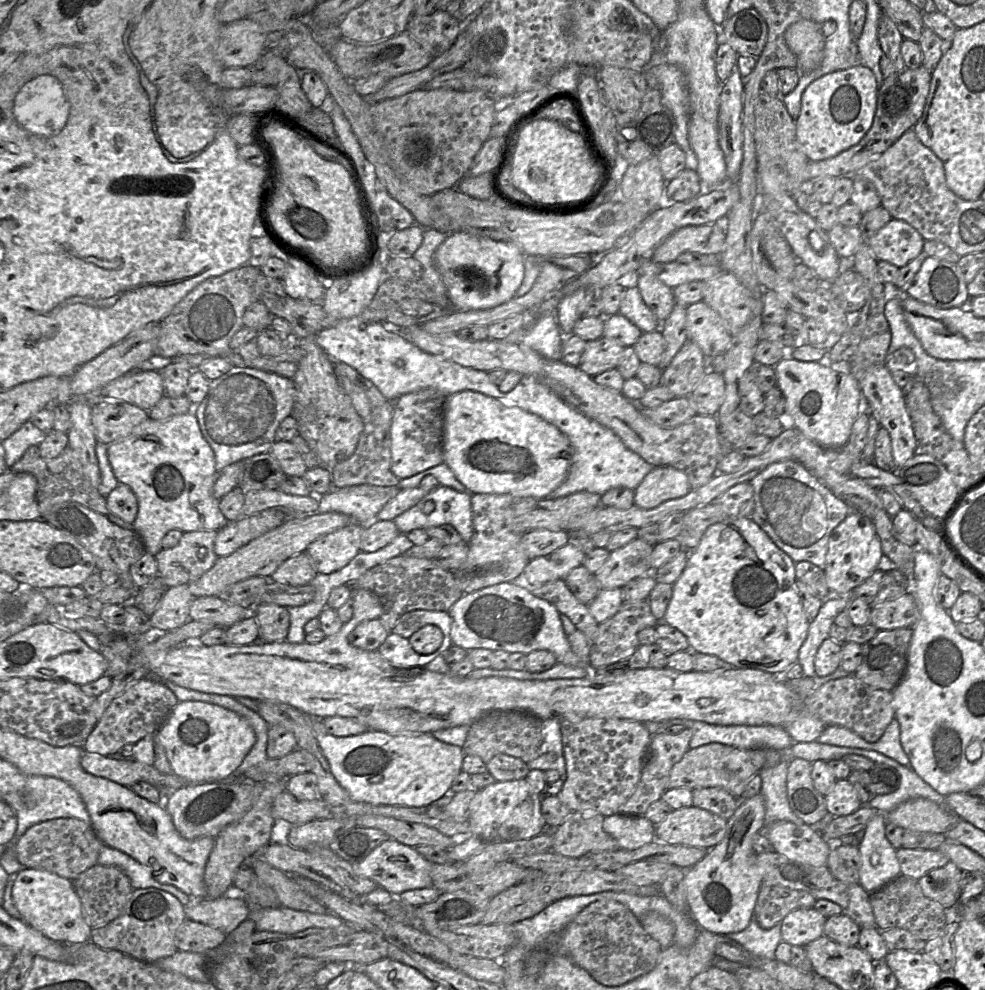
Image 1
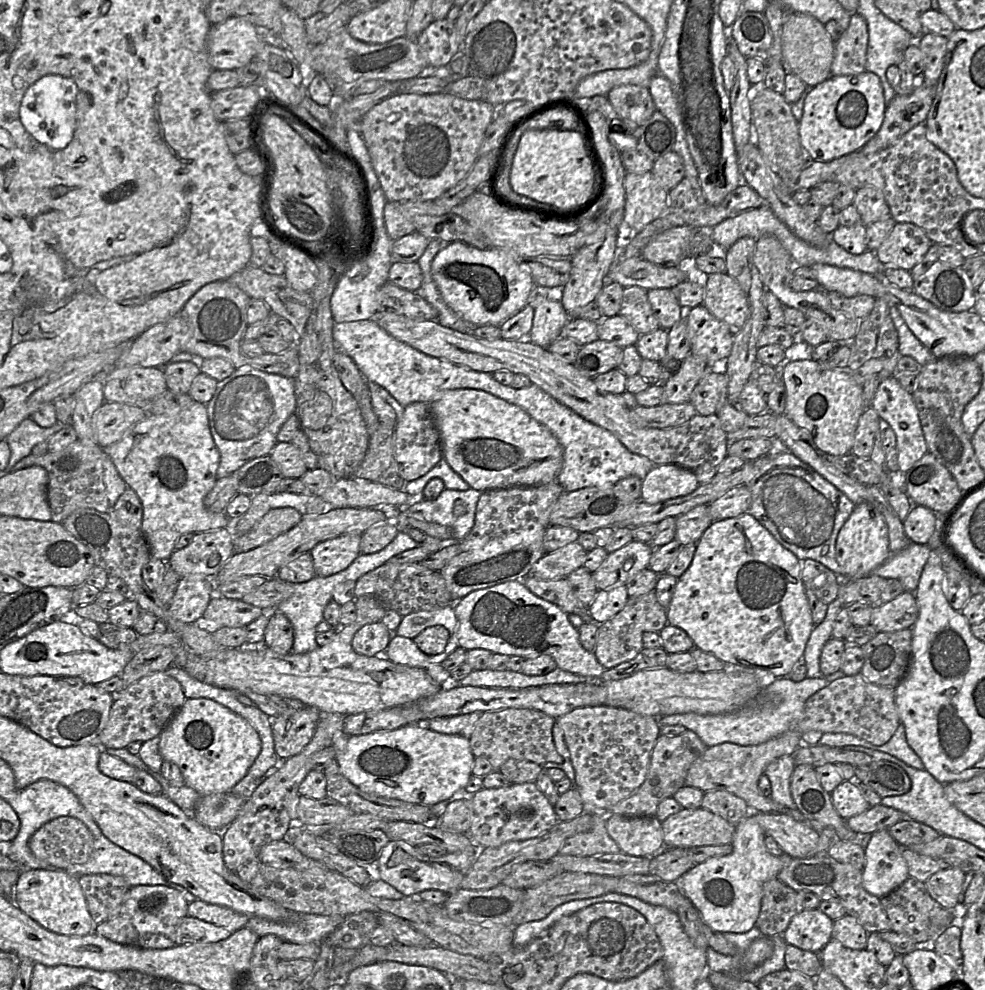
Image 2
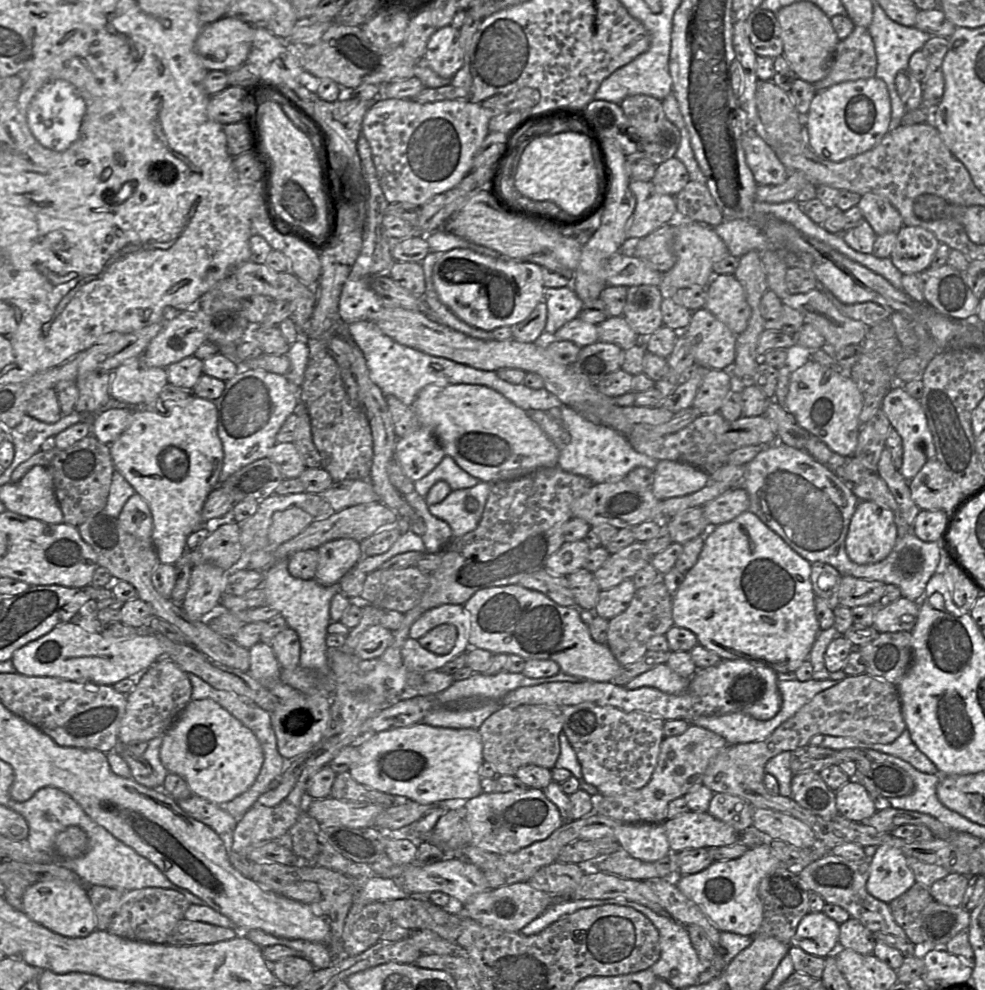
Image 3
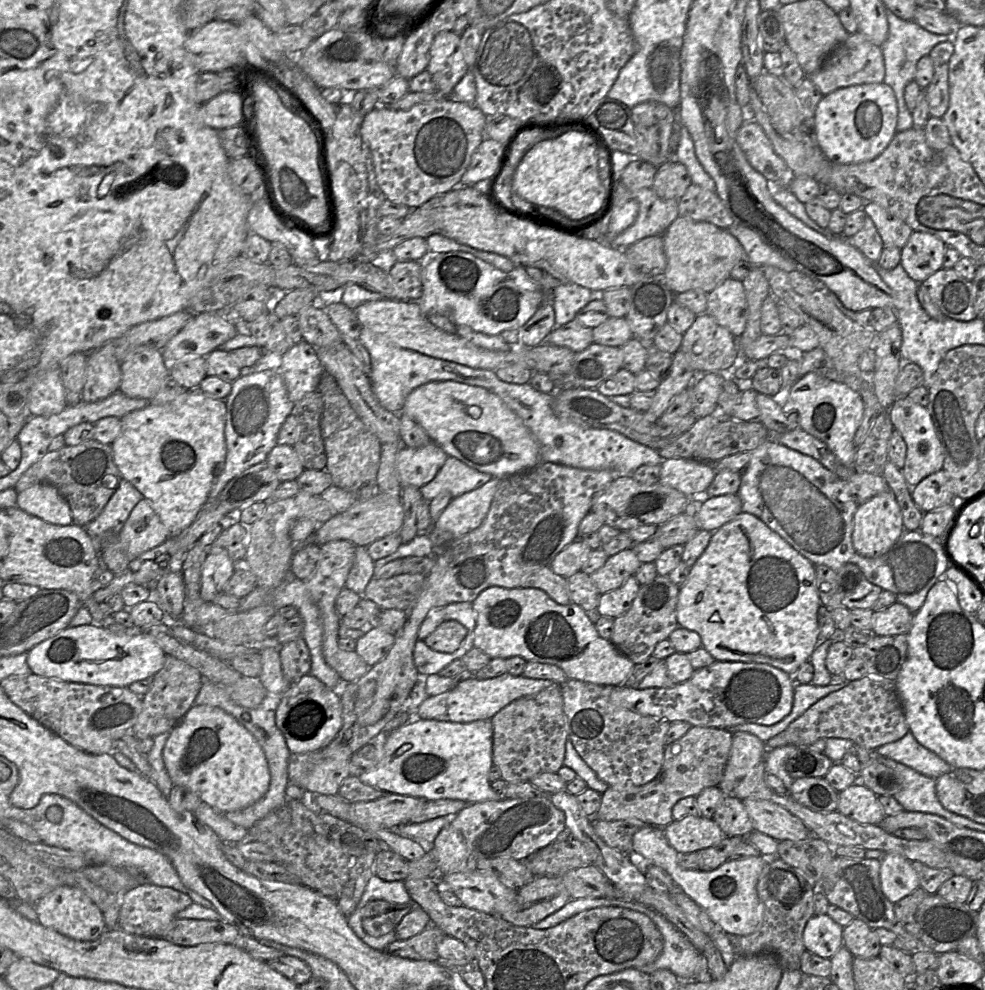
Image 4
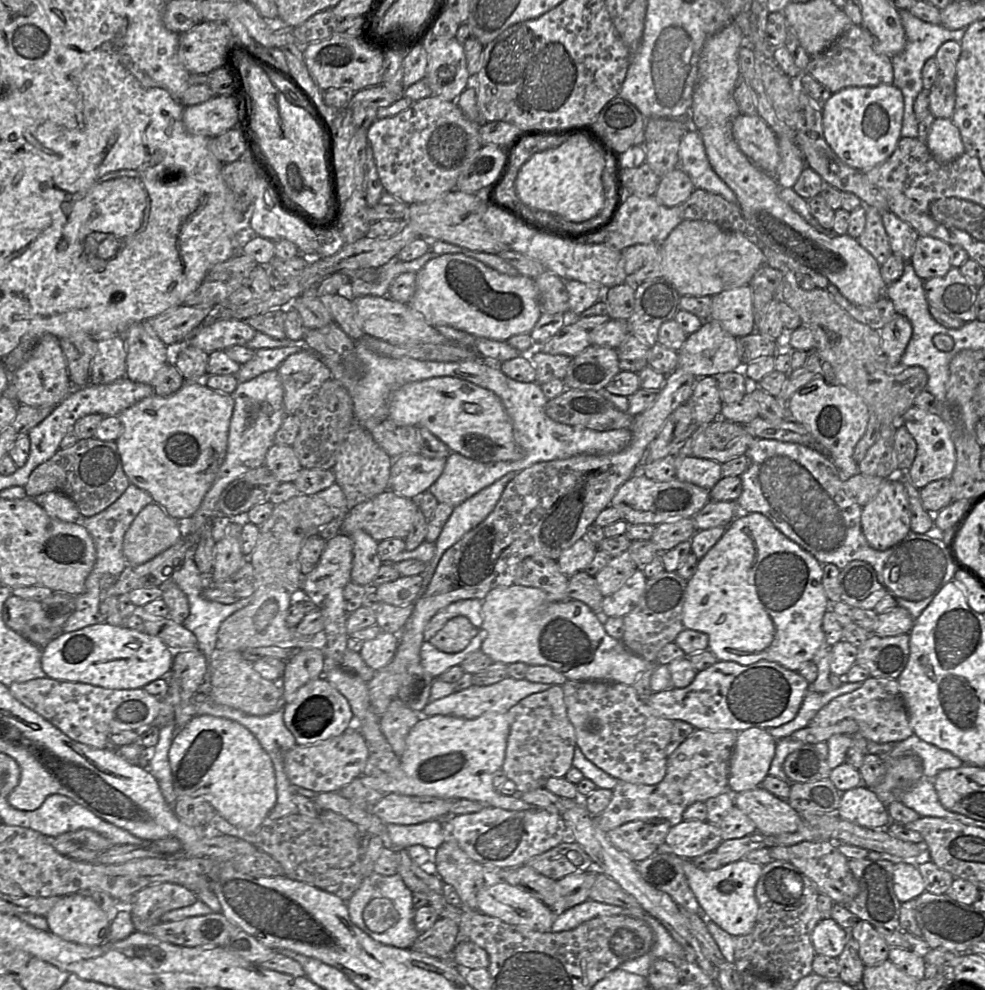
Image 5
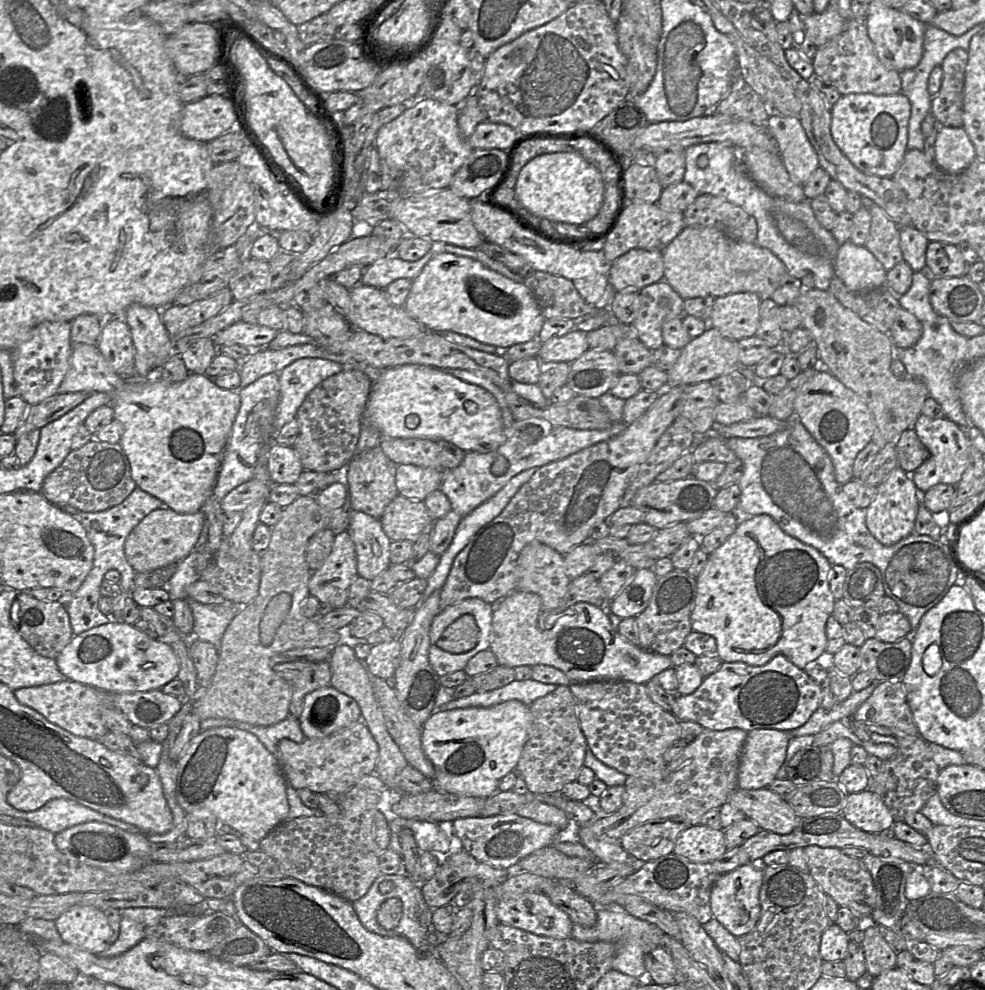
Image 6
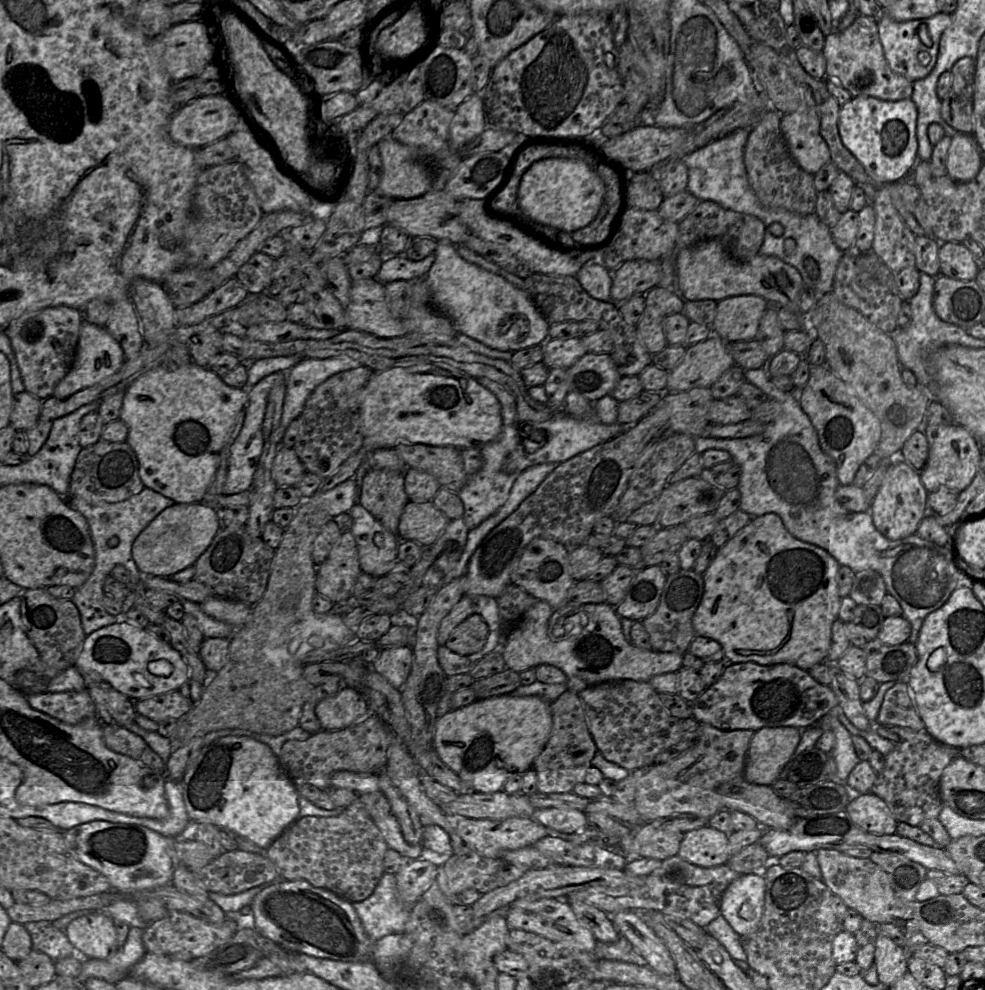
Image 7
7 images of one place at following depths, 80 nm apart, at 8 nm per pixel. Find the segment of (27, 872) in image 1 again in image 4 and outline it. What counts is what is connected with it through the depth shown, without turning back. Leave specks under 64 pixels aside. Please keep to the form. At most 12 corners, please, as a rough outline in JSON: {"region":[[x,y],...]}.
{"region":[[77,887],[35,903],[40,924],[74,940],[106,931],[101,909]]}

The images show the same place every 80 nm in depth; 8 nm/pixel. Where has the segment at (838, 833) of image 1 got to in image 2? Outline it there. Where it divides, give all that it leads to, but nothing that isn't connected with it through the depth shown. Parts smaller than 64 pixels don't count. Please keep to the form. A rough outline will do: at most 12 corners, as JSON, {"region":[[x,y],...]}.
{"region":[[879,804],[846,819],[854,832],[872,834],[909,819]]}

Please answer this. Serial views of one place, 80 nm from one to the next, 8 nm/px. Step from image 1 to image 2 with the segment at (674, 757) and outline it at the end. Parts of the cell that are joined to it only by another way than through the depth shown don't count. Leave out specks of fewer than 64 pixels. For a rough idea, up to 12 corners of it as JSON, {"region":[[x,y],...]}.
{"region":[[661,734],[645,781],[609,814],[655,817],[707,745]]}

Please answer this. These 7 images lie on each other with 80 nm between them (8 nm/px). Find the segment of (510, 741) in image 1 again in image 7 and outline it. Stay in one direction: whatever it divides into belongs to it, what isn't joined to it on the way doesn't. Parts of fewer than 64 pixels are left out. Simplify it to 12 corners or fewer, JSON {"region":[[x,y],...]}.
{"region":[[568,688],[533,762],[540,793],[585,783],[598,749]]}

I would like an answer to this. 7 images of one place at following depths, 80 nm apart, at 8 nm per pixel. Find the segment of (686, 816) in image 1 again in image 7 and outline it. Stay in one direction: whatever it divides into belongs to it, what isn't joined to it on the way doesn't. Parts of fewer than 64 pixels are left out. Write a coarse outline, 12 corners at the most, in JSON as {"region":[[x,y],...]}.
{"region":[[710,826],[685,834],[678,851],[700,867],[729,859],[728,835]]}

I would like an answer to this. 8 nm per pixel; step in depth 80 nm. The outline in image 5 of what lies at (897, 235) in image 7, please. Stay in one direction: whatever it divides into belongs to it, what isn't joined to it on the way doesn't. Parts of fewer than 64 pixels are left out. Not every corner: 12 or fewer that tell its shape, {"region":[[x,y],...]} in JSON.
{"region":[[865,205],[857,242],[881,266],[892,254],[879,211]]}

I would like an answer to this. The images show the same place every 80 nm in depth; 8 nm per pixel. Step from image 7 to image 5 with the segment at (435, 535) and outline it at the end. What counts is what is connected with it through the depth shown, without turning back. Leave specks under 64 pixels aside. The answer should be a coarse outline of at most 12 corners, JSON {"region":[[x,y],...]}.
{"region":[[389,489],[348,509],[341,532],[405,539],[417,500]]}

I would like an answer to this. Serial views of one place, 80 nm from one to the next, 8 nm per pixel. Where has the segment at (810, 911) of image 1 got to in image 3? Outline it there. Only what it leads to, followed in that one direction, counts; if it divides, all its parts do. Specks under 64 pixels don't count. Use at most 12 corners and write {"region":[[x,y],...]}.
{"region":[[824,912],[800,921],[792,945],[826,958],[839,925]]}

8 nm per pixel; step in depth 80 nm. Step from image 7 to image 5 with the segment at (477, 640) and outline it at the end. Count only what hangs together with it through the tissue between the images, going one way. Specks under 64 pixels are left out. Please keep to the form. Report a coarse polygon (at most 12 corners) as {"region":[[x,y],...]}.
{"region":[[465,616],[448,620],[429,640],[438,650],[465,649],[477,629]]}

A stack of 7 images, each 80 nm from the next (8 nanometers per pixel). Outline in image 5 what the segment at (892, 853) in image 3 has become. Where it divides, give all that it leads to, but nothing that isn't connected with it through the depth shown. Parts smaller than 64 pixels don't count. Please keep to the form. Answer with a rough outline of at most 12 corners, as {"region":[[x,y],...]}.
{"region":[[915,861],[894,862],[893,887],[901,903],[925,892]]}

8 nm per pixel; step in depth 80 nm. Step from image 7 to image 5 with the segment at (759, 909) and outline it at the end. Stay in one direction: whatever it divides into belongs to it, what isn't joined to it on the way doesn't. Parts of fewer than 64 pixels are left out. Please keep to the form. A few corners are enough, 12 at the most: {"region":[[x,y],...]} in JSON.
{"region":[[743,859],[710,871],[683,862],[706,916],[734,937],[758,915],[763,866]]}

